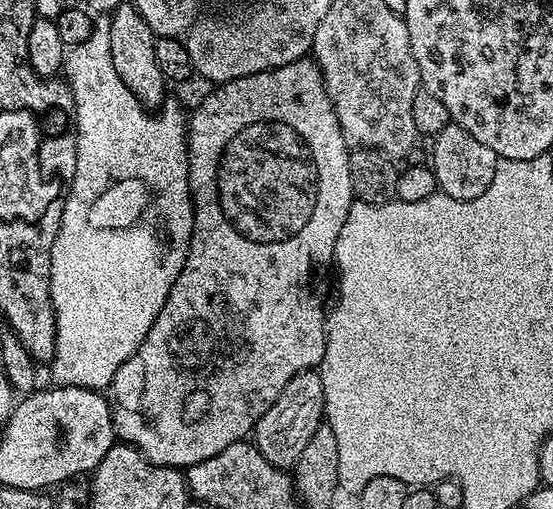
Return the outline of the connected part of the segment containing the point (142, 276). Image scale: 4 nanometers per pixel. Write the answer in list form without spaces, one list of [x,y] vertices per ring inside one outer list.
[[[96,21],[93,32],[85,44],[70,47],[65,58],[65,81],[73,92],[75,101],[75,135],[77,136],[77,172],[71,181],[71,191],[65,200],[65,212],[61,216],[61,228],[57,232],[57,240],[53,240],[51,249],[51,303],[55,309],[57,324],[57,340],[55,354],[51,357],[52,383],[55,386],[72,386],[86,390],[106,391],[111,385],[113,376],[117,376],[117,368],[137,352],[139,345],[145,340],[153,320],[157,320],[157,312],[165,304],[177,276],[187,259],[195,209],[191,203],[191,185],[189,184],[189,160],[187,159],[187,140],[182,125],[163,126],[159,118],[154,118],[152,111],[139,102],[137,96],[125,86],[121,76],[117,76],[117,68],[113,68],[113,56],[109,52],[110,21]]]

